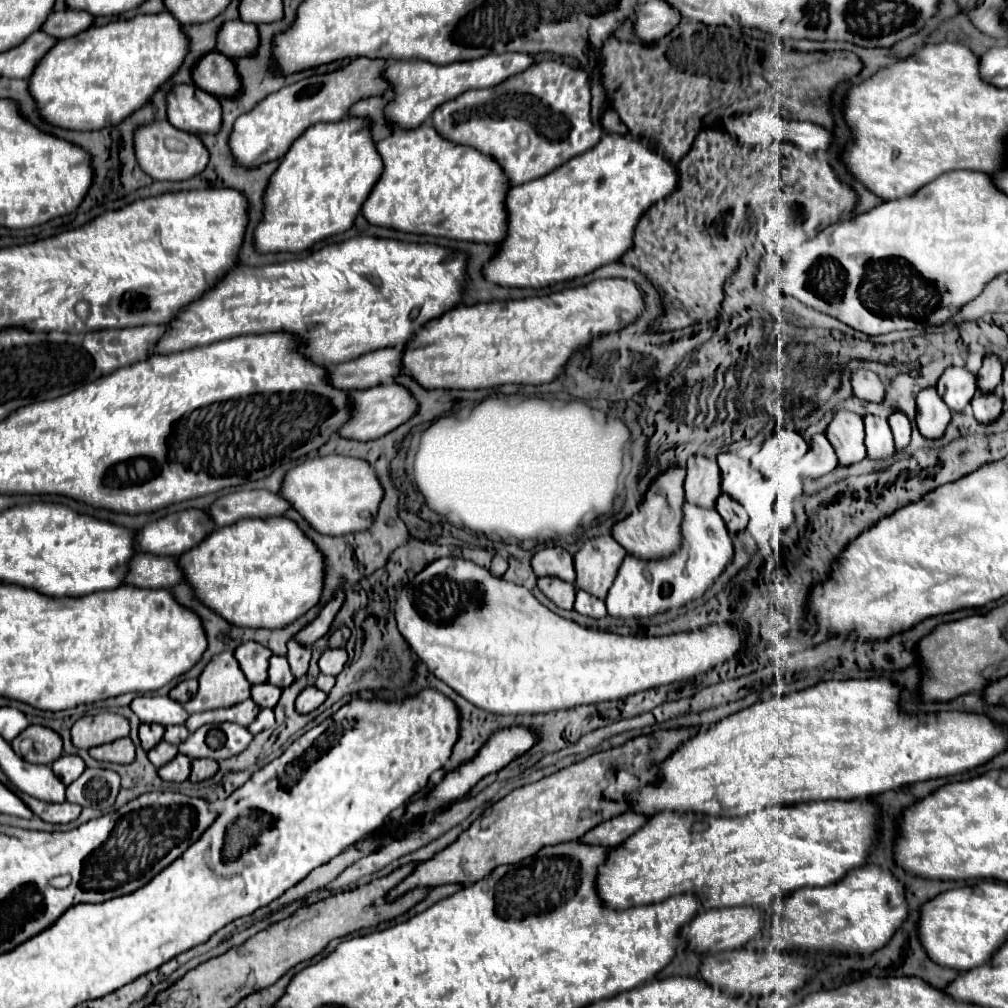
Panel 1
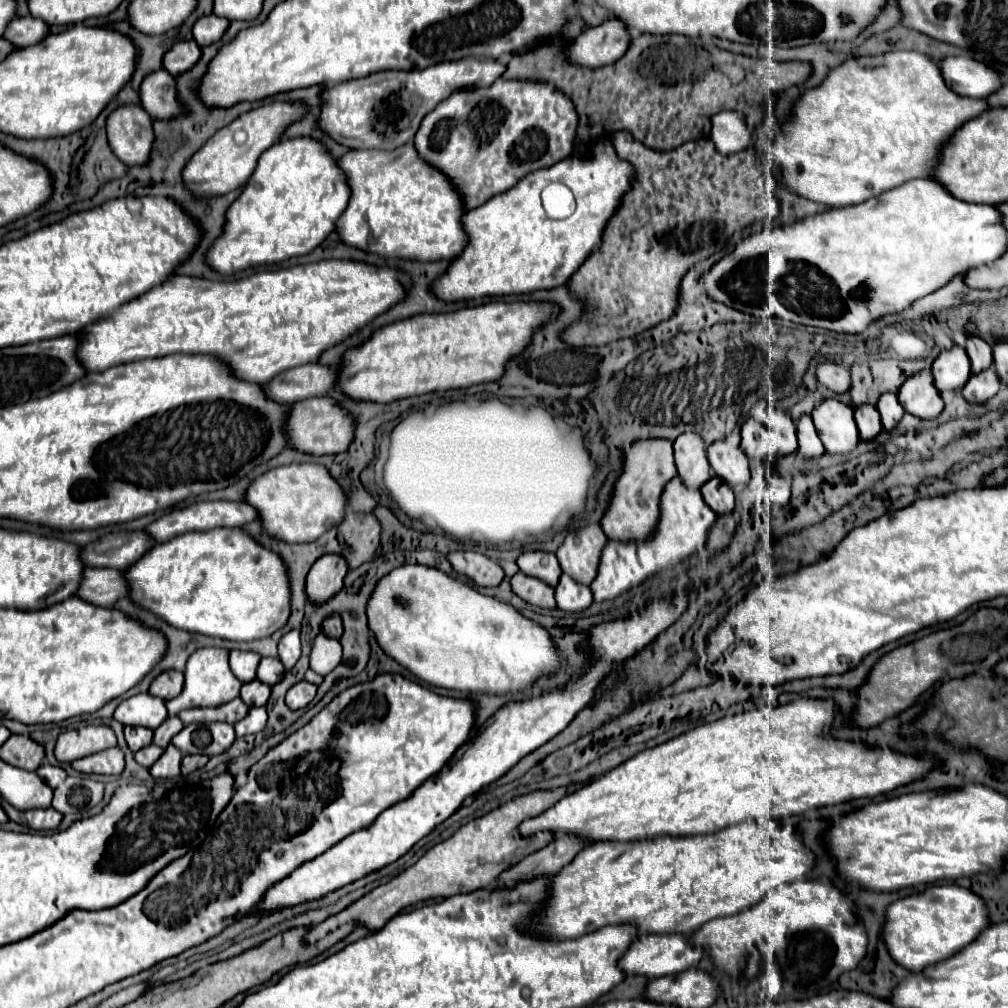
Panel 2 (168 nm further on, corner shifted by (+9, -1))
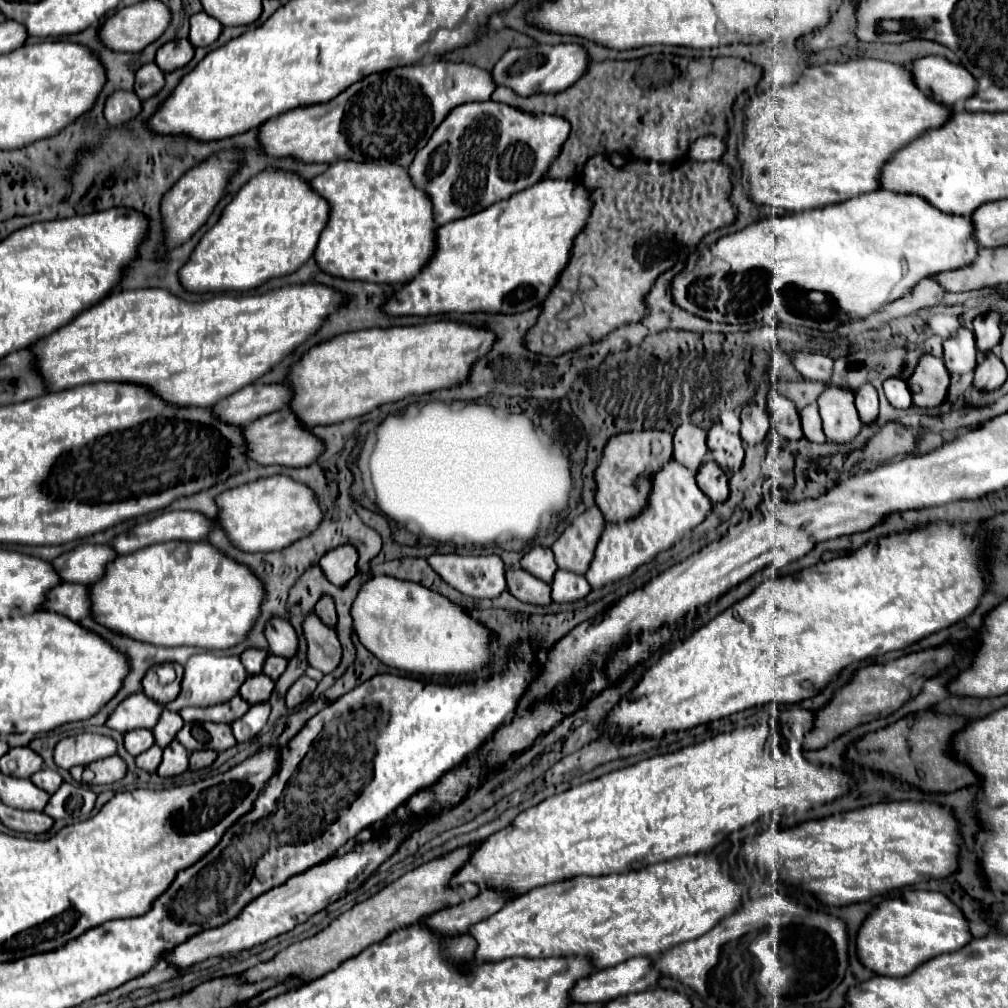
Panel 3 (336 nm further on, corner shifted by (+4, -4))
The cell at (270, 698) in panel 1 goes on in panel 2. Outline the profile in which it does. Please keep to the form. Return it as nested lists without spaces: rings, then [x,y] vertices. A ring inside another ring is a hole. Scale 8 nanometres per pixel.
[[[258,679],[242,685],[240,699],[242,699],[248,707],[262,707],[262,705],[266,705],[268,697],[270,697],[270,685],[260,683]]]

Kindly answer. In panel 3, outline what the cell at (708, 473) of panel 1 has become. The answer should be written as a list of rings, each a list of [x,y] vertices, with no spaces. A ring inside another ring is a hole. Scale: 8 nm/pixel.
[[[681,424],[673,434],[673,458],[697,472],[707,452],[707,434],[695,424]]]

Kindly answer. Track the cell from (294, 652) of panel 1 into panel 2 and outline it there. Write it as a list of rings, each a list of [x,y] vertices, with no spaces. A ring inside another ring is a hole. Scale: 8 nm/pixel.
[[[298,629],[288,631],[280,639],[280,643],[278,643],[278,657],[284,663],[286,671],[290,671],[296,665],[296,661],[300,659],[300,631]]]

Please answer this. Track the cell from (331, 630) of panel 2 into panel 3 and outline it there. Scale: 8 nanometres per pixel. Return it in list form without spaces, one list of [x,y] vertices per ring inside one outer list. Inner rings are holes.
[[[323,594],[323,598],[317,602],[317,606],[315,606],[315,614],[327,624],[327,626],[331,626],[331,628],[335,628],[335,624],[337,624],[337,614],[335,614],[335,604],[333,604],[333,598],[331,596],[325,596]]]

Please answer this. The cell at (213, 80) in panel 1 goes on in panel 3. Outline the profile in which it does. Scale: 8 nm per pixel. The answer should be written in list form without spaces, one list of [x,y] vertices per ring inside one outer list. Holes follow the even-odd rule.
[[[171,40],[167,44],[163,44],[157,54],[155,54],[155,64],[163,70],[163,72],[173,72],[181,66],[185,66],[191,58],[193,58],[193,46],[189,40]]]

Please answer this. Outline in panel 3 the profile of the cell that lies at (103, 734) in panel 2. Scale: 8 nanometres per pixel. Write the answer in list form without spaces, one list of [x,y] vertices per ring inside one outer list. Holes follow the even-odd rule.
[[[77,734],[63,738],[55,746],[55,764],[59,768],[73,768],[81,764],[91,764],[105,756],[113,756],[117,752],[117,744],[113,738],[101,734]]]

